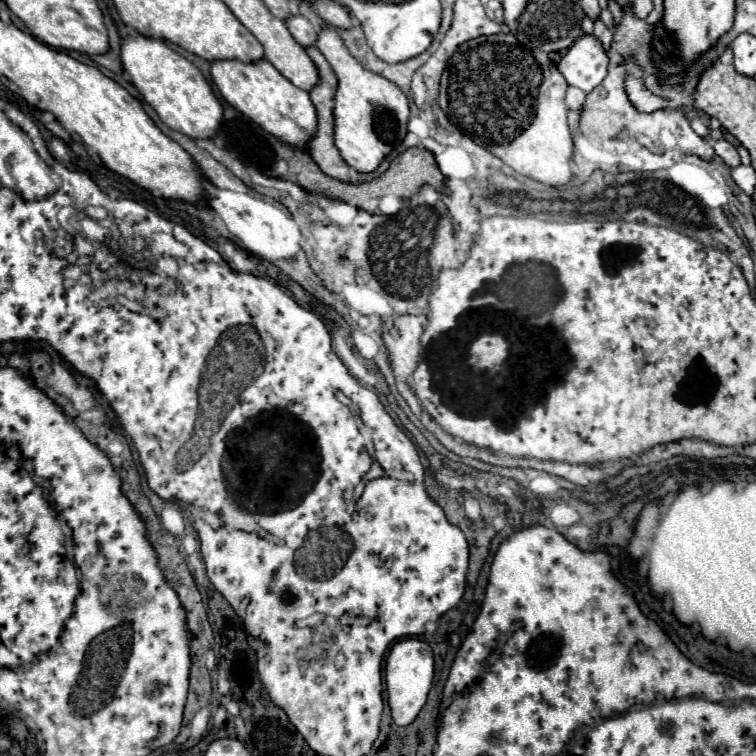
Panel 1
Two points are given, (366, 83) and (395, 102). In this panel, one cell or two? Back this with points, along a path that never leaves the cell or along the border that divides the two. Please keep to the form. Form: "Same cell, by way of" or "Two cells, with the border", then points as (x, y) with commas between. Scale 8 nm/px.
Same cell, by way of (386, 90)

